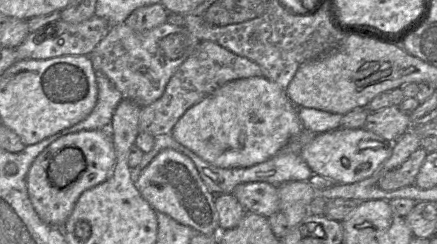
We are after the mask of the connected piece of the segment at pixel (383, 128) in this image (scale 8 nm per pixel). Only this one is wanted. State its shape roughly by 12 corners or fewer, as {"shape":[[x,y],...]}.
{"shape":[[397,105],[370,112],[363,128],[393,143],[410,128]]}

